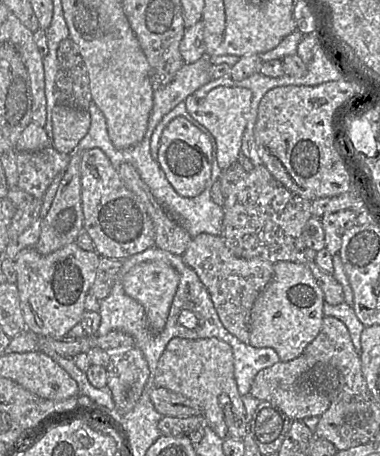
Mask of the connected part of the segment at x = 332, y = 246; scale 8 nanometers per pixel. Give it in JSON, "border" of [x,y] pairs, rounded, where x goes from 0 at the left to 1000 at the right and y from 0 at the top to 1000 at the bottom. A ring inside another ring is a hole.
{"border":[[[918,456],[855,469],[842,478],[855,515],[855,544],[871,559],[889,557],[903,513],[939,493],[937,476],[939,467]]]}

